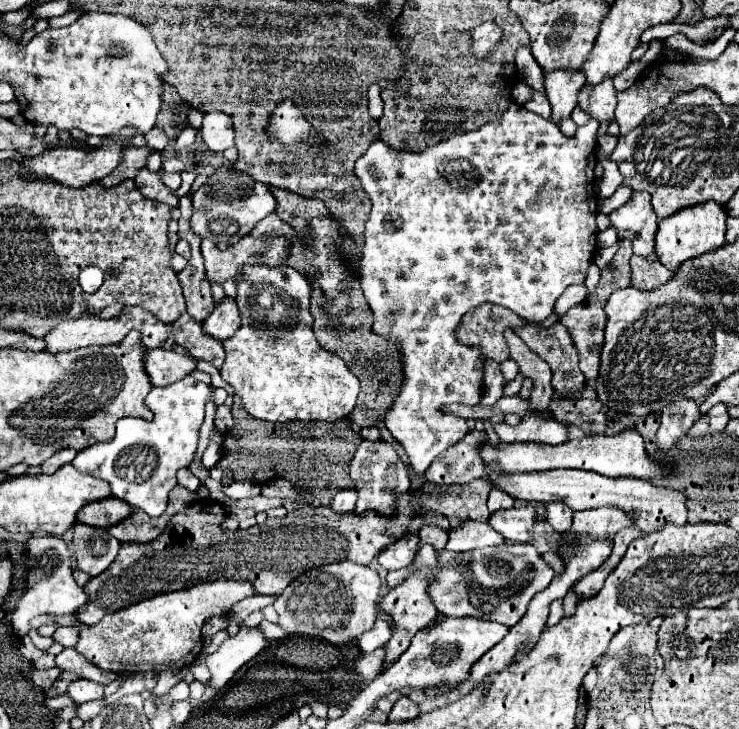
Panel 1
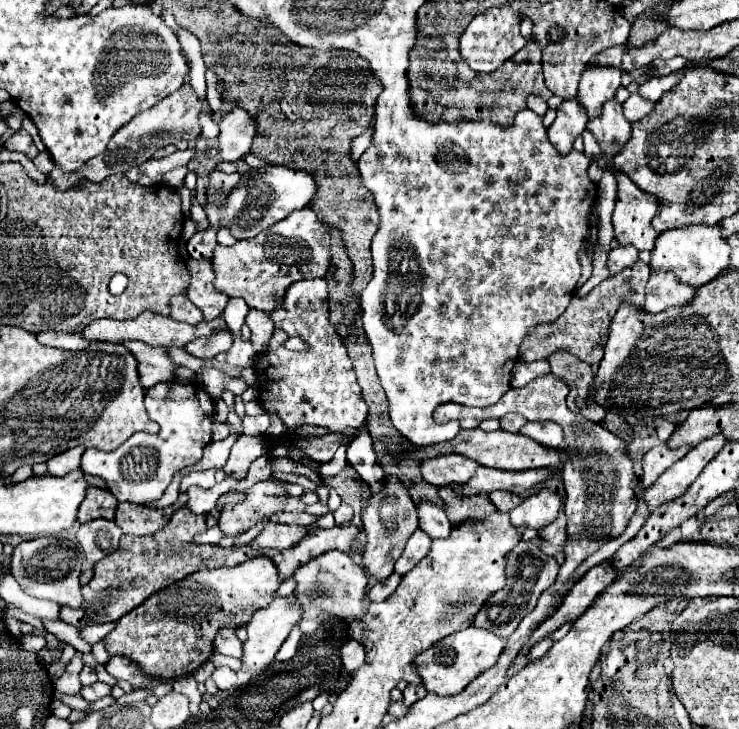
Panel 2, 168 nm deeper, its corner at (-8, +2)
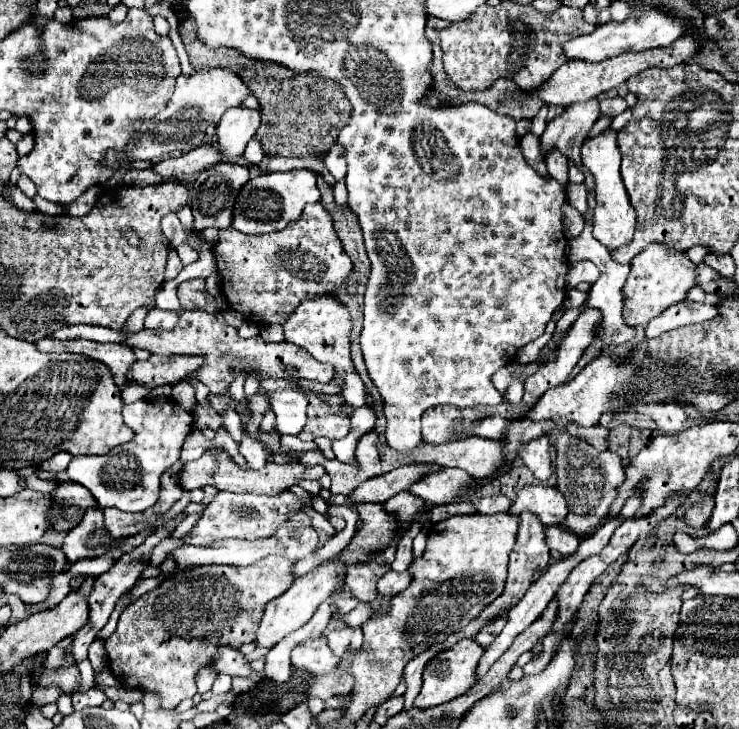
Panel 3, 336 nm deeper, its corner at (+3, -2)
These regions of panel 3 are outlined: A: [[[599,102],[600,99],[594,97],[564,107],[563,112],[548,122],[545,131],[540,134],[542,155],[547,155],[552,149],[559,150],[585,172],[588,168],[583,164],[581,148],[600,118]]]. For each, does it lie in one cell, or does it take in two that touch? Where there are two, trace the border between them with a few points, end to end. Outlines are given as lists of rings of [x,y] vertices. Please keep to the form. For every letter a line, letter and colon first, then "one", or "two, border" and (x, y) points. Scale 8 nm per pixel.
A: one

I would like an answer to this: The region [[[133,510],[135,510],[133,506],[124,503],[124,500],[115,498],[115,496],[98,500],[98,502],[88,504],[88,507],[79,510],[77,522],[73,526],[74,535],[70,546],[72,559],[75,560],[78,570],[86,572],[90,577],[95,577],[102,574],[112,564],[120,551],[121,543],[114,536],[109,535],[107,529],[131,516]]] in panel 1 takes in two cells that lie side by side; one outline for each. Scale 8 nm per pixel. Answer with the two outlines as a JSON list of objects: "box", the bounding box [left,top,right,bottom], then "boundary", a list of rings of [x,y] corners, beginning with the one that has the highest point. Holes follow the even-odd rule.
[{"box":[77,496,135,529],"boundary":[[[110,496],[105,500],[98,500],[96,503],[88,504],[88,507],[79,510],[77,521],[78,523],[108,529],[131,516],[133,510],[135,508],[124,503],[124,500]]]},{"box":[70,521,121,577],"boundary":[[[78,521],[74,524],[73,530],[70,549],[76,567],[90,577],[102,574],[116,559],[121,547],[120,541],[109,535],[105,528]]]}]

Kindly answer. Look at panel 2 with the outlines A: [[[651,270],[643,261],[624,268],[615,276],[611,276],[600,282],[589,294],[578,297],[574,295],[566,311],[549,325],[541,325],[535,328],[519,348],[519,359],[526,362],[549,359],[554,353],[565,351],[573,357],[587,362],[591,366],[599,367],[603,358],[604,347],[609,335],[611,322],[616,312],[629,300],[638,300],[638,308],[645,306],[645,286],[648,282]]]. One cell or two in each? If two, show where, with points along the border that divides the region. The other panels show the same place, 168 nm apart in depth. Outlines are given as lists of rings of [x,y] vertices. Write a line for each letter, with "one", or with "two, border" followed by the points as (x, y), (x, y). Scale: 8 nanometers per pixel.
A: one

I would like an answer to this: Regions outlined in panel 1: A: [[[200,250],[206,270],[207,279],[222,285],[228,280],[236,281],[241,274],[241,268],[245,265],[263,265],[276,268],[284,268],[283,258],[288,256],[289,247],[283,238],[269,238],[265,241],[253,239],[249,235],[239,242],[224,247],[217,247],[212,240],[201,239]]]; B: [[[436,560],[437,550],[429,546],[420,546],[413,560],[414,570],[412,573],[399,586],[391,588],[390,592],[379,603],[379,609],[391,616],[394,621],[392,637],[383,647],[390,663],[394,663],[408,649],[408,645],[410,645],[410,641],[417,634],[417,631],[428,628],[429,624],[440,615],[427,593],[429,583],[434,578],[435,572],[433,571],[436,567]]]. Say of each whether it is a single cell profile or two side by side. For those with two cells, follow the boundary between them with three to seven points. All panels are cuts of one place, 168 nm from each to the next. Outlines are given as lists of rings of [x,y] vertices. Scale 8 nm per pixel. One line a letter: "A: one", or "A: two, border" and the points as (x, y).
A: one
B: one

